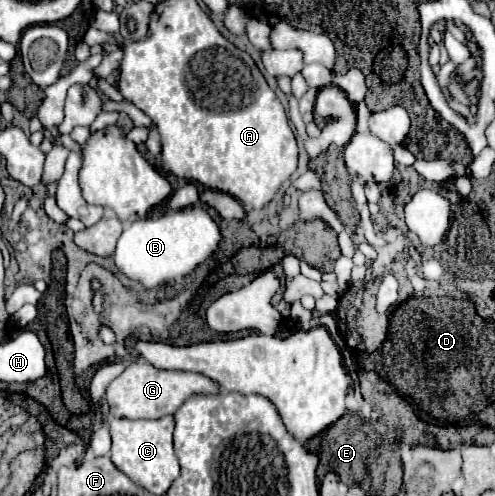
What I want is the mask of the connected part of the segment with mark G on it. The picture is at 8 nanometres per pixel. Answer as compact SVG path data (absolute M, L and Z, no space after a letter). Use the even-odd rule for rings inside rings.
M144 359L132 361L110 385L108 385L108 405L110 415L122 419L160 419L164 415L172 415L180 405L192 395L214 395L220 393L220 385L206 375L192 371L166 371L156 369Z

